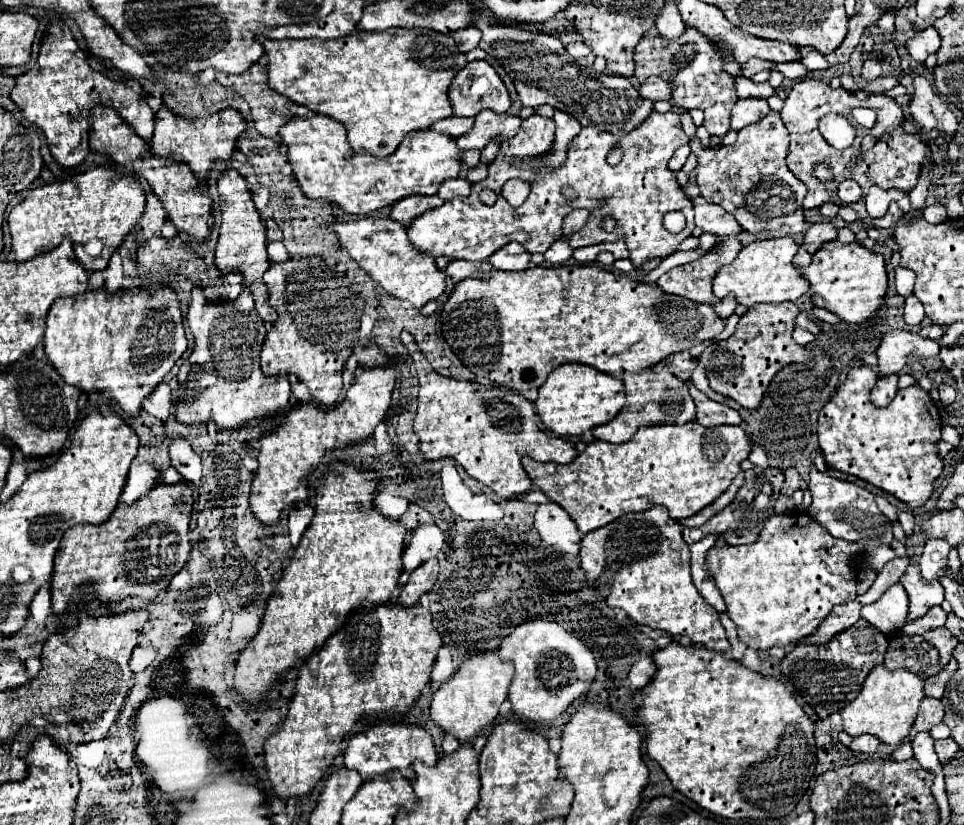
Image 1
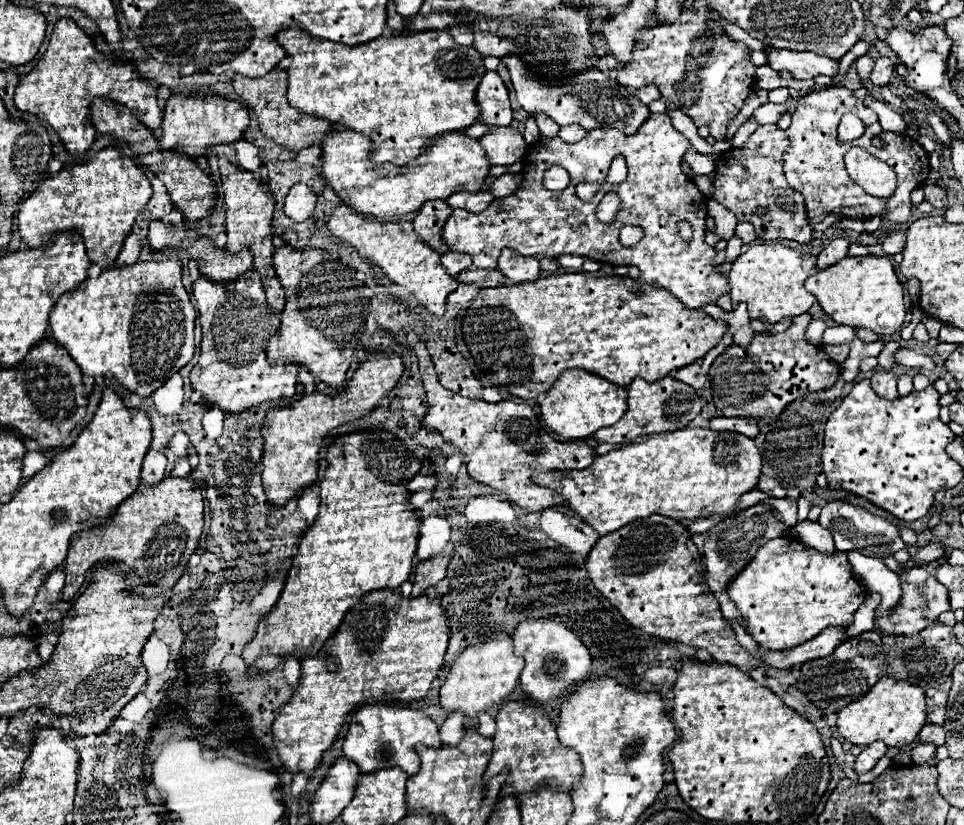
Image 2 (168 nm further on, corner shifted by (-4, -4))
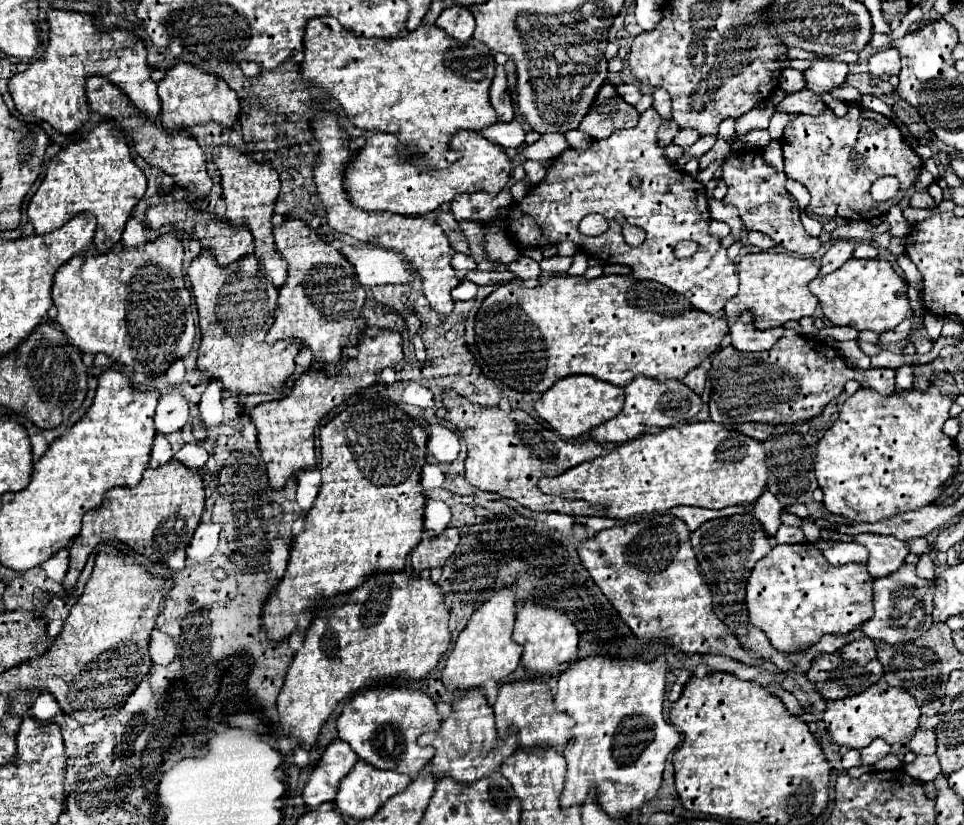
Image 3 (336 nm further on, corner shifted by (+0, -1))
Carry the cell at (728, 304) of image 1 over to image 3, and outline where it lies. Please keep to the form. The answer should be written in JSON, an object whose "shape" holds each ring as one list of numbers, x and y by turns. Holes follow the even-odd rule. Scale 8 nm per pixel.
{"shape":[[750,312,740,314,740,318,736,320,736,328,730,328,732,346,736,350,742,350,742,352,770,350,782,334,784,334,782,328,770,328,770,330,754,328]]}

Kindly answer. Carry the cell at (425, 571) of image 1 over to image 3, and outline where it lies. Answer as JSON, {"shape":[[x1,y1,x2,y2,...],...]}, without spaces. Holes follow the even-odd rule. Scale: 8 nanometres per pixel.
{"shape":[[448,528,438,536,424,536,416,550,412,552,412,570,416,574,422,574,432,568,442,568,446,560,454,554,458,538,460,536,454,528]]}

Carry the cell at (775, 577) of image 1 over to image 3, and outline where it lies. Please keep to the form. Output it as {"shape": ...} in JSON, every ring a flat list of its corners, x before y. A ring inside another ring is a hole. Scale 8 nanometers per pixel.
{"shape":[[776,544,764,560,756,562,756,568,752,568,746,588,746,608,750,622,760,628,770,644,778,652,794,652,798,648,816,644,824,634,848,634,854,628,858,628,864,620,868,620,874,612,872,604,872,576,868,574,864,564,844,564,844,566,832,566,828,560,820,554,820,550,810,544]]}

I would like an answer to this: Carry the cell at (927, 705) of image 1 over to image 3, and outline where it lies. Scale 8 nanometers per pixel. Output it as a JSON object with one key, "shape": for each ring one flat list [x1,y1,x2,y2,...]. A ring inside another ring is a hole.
{"shape":[[918,730,910,740,910,750,914,754,934,754,936,752,936,734,934,730]]}

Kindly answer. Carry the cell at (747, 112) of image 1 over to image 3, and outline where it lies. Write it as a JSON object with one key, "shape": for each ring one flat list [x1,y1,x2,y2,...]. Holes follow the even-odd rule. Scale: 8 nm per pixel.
{"shape":[[800,90,794,94,788,94,778,106,776,110,780,112,790,112,790,114,812,114,818,116,822,110,826,108,826,104,820,100,818,94,814,94,812,90]]}

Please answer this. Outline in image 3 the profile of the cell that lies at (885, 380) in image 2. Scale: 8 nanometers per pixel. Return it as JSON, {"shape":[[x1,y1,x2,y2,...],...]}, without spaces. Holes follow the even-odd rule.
{"shape":[[786,330,784,336,768,352,740,352,732,346,718,350,712,358,712,368,708,376,712,384,710,418,724,424,792,424,800,420,810,420,844,390,844,384,850,378,858,380,861,386,874,388,884,396,894,394,892,368,846,368,834,348,814,338,800,336,796,330]]}

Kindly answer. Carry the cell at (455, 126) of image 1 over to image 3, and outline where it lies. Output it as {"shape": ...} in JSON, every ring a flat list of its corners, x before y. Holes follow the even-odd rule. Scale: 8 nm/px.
{"shape":[[512,120,512,122,494,122,488,128,482,128,480,134,504,148,518,148,520,144,524,144,524,128]]}

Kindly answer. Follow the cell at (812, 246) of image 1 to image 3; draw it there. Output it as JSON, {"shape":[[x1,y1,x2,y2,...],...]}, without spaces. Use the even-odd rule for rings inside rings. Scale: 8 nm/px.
{"shape":[[838,240,830,246,830,250,822,256,822,268,820,268,820,276,826,276,830,272,834,272,836,268,840,268,848,258,852,258,852,250,856,248,854,242,848,240]]}

